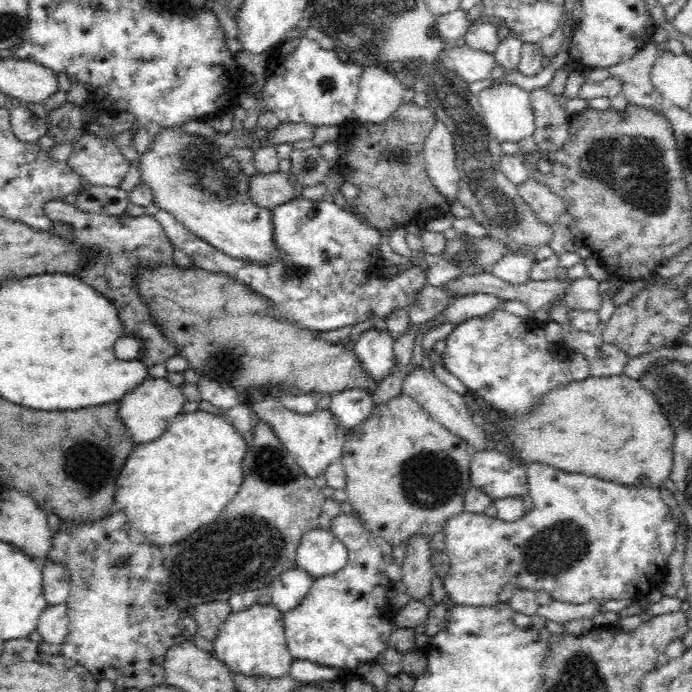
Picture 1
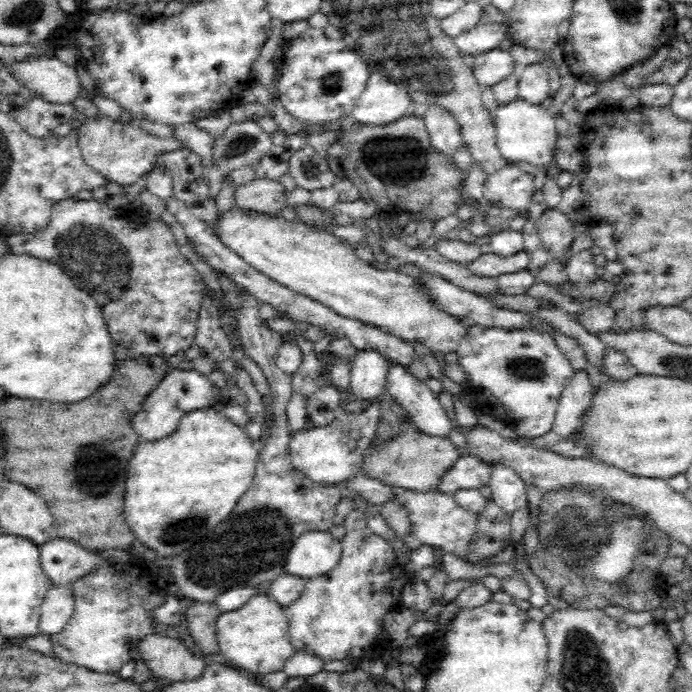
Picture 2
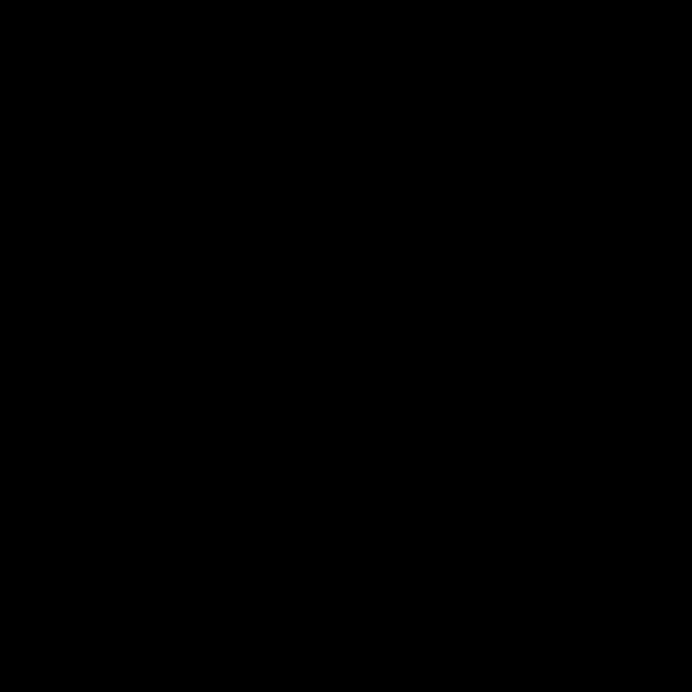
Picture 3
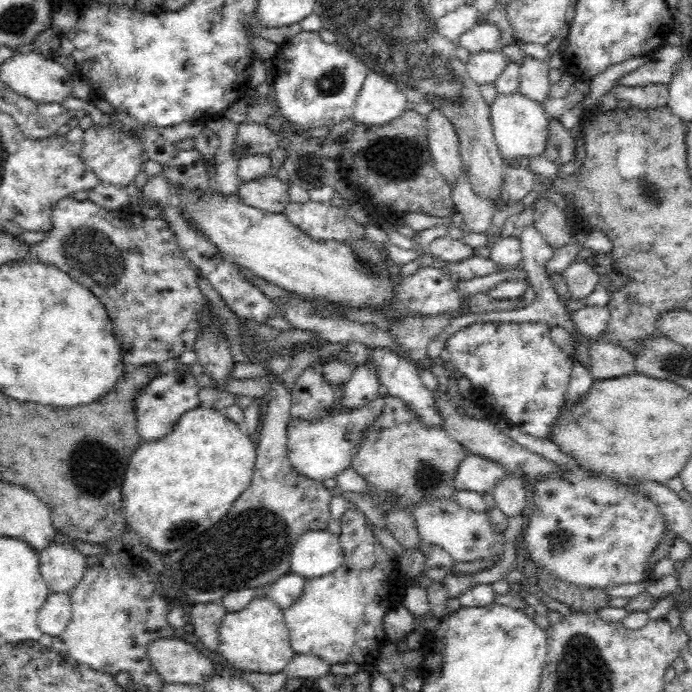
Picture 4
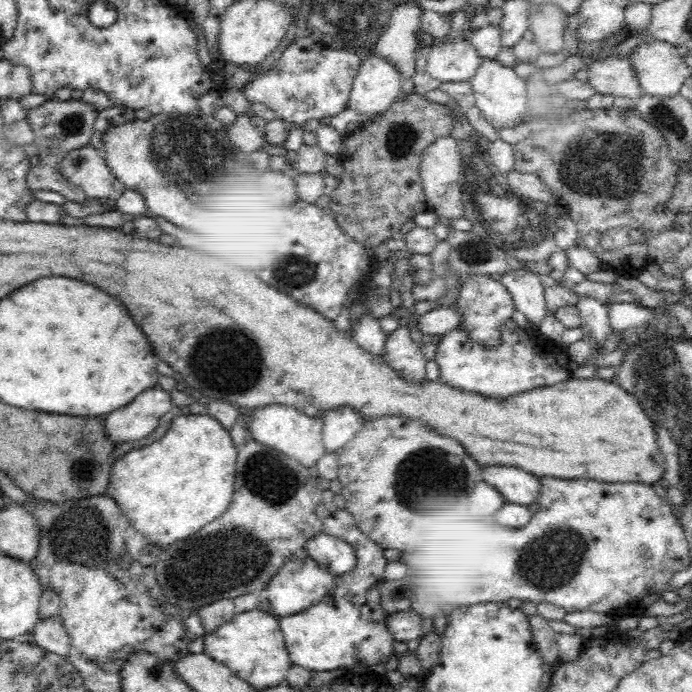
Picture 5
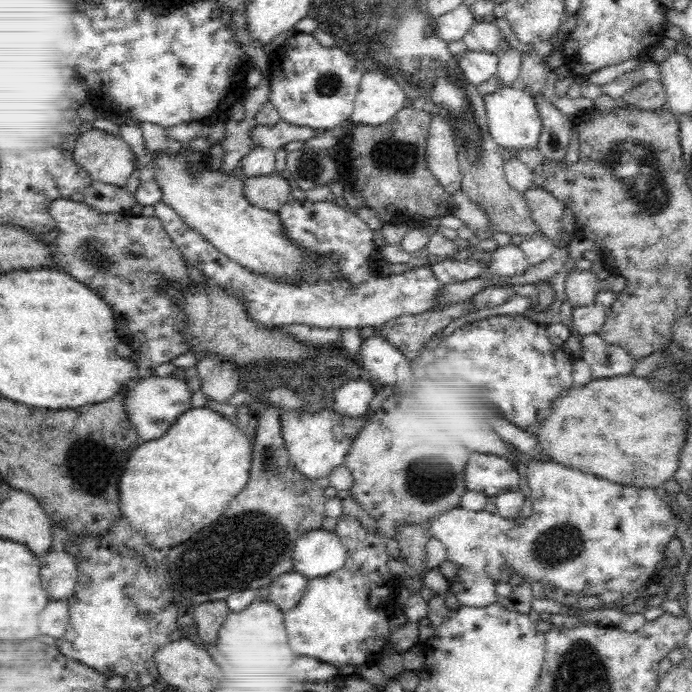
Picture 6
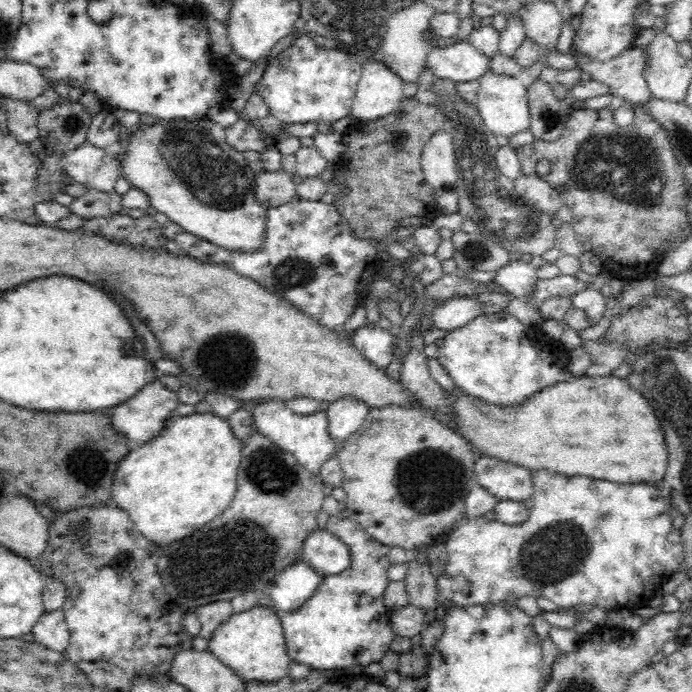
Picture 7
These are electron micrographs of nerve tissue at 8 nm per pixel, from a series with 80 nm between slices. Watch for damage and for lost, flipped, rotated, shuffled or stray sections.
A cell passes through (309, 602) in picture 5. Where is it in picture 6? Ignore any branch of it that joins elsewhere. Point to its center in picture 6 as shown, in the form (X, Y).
(285, 593)

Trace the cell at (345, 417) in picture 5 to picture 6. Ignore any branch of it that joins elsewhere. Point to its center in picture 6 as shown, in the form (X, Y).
(353, 401)

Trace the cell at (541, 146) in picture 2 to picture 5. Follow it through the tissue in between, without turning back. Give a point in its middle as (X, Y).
(502, 97)

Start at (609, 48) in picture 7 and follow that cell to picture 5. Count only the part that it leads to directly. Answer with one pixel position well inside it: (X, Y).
(601, 16)

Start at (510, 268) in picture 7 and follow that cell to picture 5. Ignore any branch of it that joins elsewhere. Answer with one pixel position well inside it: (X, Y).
(527, 291)

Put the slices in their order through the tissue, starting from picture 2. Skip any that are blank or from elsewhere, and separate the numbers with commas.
2, 4, 6, 1, 7, 5

